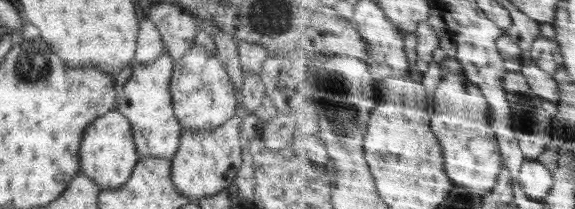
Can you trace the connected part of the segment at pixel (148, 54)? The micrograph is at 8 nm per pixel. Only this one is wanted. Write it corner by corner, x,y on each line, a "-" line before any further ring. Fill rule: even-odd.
142,17
139,21
139,32
137,33
134,63
151,63
164,51
161,33
155,25
155,21
149,17

